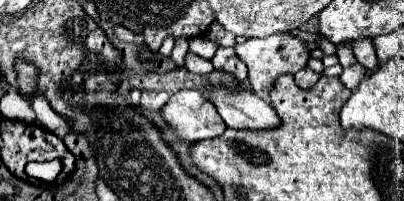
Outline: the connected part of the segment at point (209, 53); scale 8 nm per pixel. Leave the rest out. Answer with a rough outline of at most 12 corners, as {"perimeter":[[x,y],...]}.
{"perimeter":[[204,36],[188,41],[189,51],[211,60],[219,47]]}

